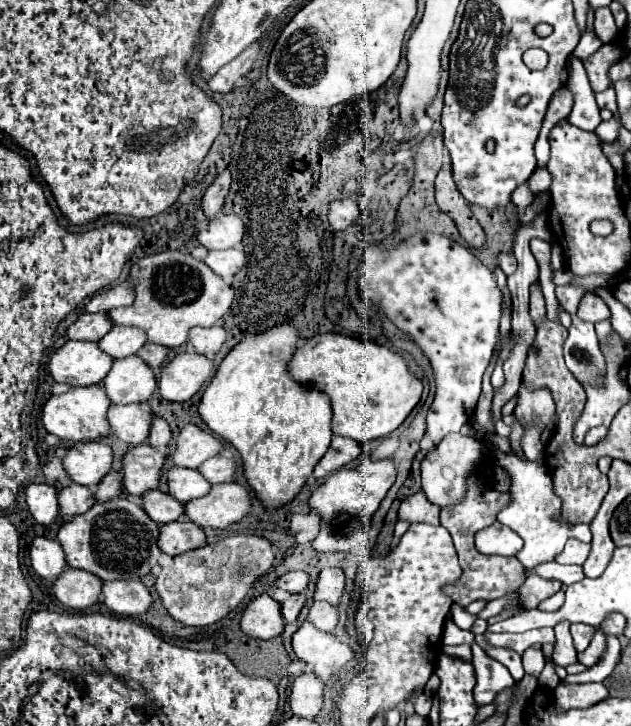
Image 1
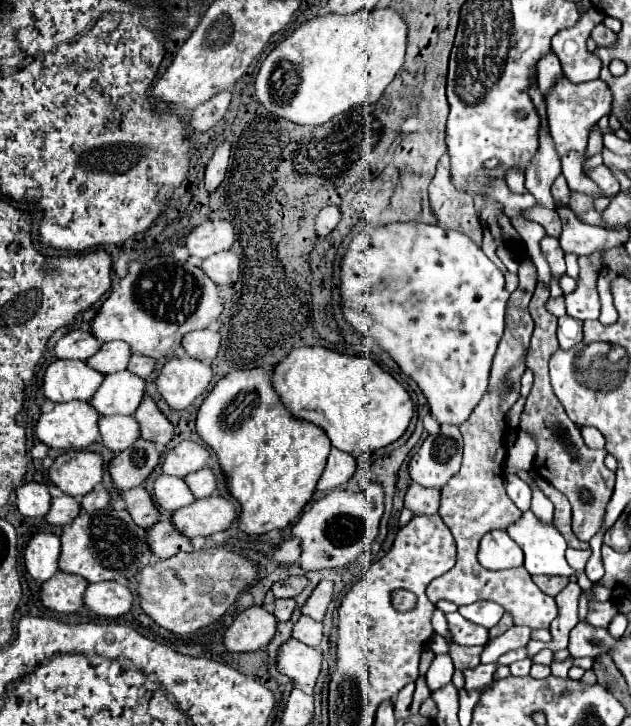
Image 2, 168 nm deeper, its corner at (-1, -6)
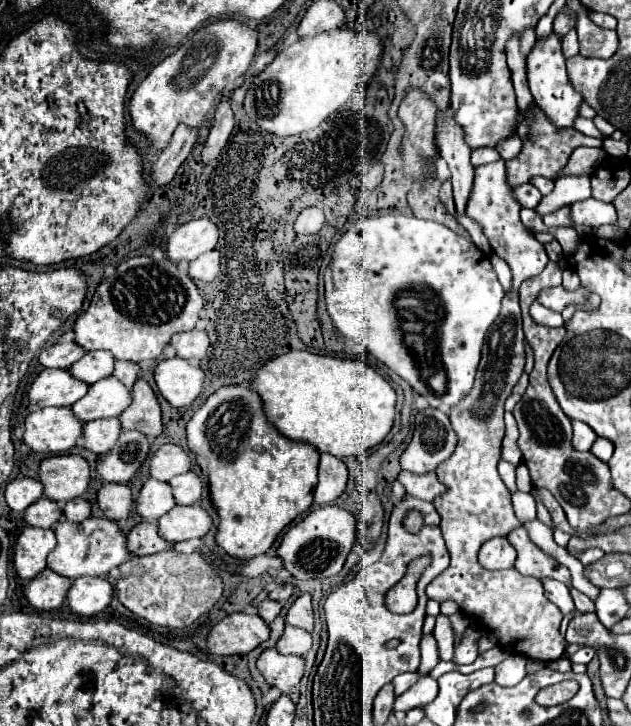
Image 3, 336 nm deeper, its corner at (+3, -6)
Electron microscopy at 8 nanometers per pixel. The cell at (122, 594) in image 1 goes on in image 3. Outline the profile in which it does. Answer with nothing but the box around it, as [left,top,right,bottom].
[67,576,113,616]

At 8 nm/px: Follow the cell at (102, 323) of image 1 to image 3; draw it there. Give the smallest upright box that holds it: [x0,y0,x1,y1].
[39,342,83,368]

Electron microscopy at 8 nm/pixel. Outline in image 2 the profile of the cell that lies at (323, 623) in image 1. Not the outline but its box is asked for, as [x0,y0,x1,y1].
[293,616,323,648]

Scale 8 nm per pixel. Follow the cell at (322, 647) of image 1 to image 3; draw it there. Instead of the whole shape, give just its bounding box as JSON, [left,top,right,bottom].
[257,648,303,702]

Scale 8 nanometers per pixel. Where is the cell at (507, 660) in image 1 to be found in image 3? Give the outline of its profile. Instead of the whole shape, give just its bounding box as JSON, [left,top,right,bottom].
[495,656,527,686]

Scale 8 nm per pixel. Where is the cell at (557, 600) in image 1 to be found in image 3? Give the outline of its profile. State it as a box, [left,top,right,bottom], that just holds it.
[541,578,575,614]

